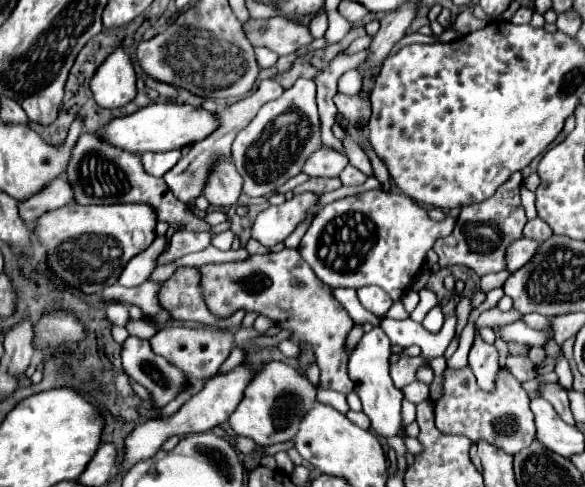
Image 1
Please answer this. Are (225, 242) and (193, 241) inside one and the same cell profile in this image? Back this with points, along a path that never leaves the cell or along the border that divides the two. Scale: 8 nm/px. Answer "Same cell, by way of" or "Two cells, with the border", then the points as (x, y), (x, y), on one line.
Two cells, with the border (211, 244), (212, 238), (214, 236), (217, 236), (218, 234), (221, 234), (222, 232), (228, 231), (230, 229)

